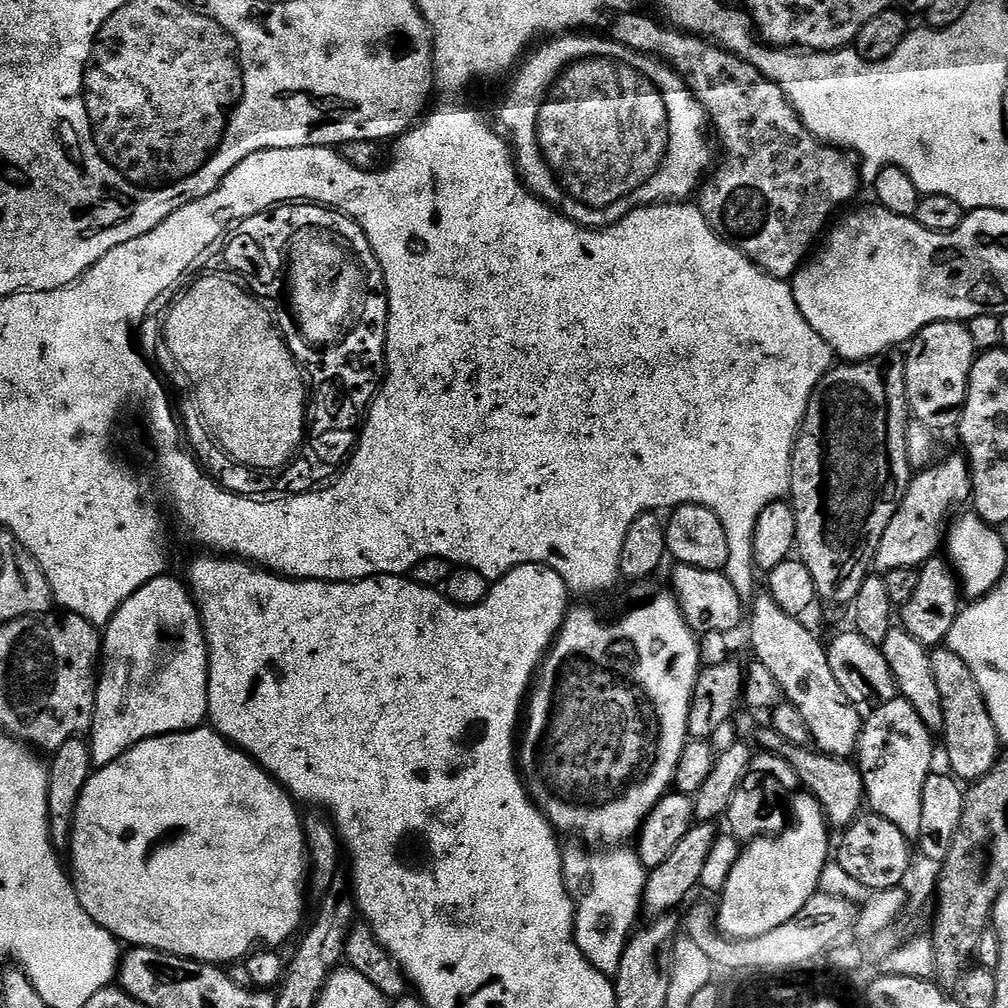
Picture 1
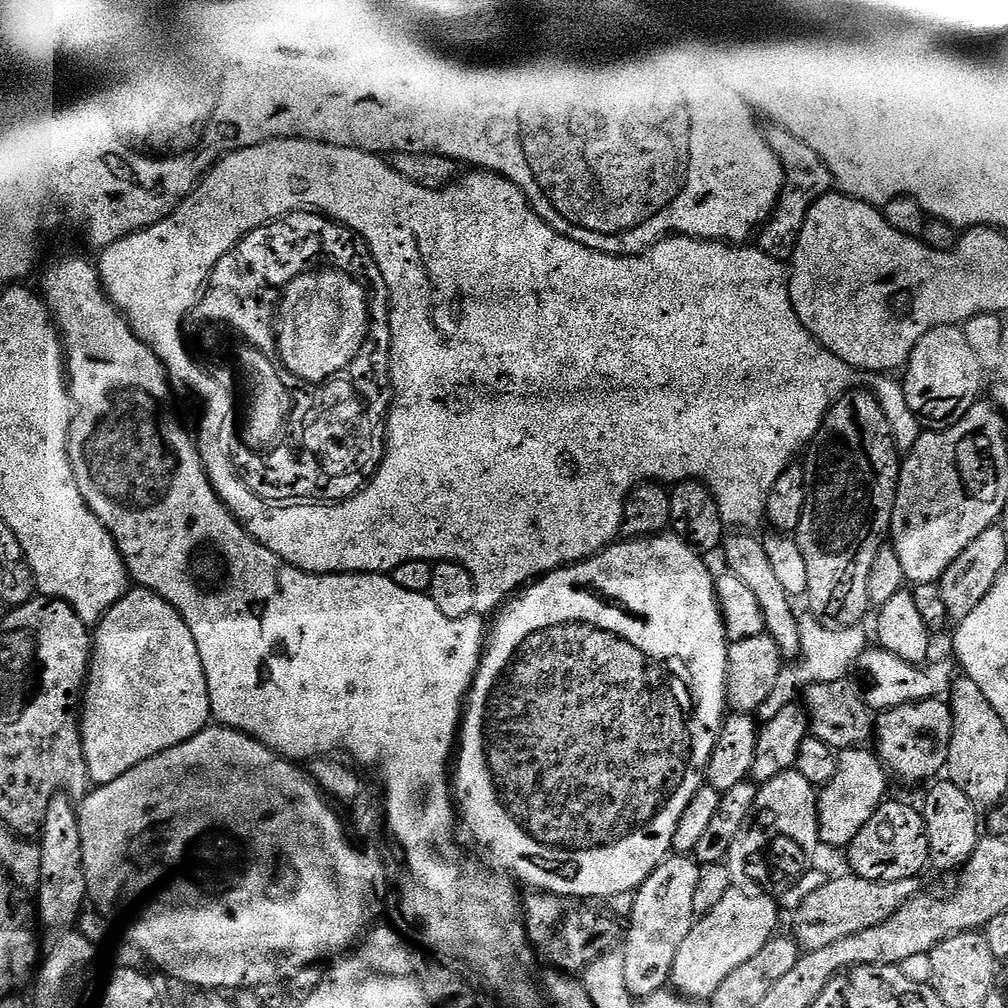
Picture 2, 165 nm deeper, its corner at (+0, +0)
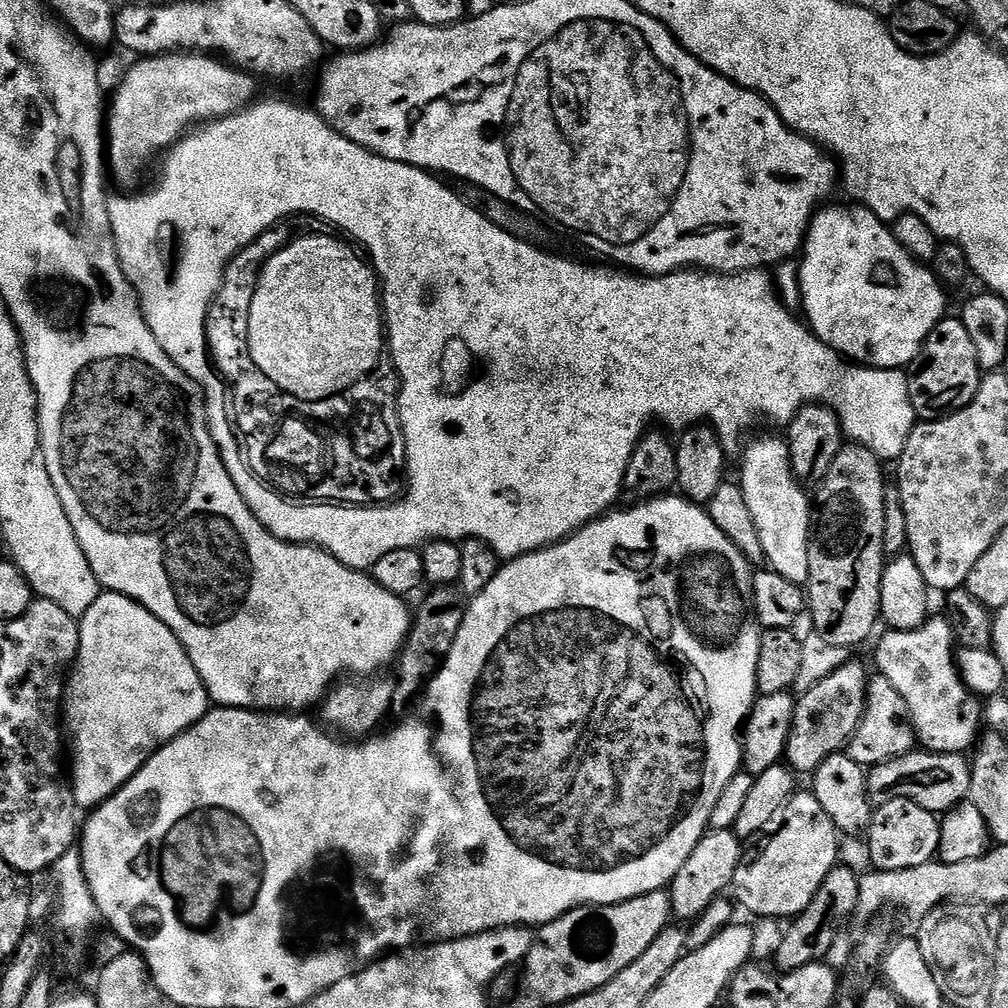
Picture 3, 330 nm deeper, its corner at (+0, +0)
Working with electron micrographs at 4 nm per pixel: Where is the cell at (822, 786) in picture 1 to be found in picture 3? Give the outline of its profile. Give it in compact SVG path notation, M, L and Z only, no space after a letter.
M913 750L905 756L871 765L867 774L868 797L876 806L894 802L894 798L910 798L910 802L918 802L926 810L943 814L965 803L972 790L972 765L964 754Z

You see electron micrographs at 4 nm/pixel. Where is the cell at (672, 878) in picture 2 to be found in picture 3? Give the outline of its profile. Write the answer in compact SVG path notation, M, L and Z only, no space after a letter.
M709 830L705 832L704 837L698 842L698 846L694 846L694 854L690 854L690 858L686 858L682 870L678 870L678 874L670 885L673 917L680 922L697 920L706 910L706 906L710 906L710 902L725 895L733 887L738 862L743 856L742 840L735 831L718 830L714 832Z

